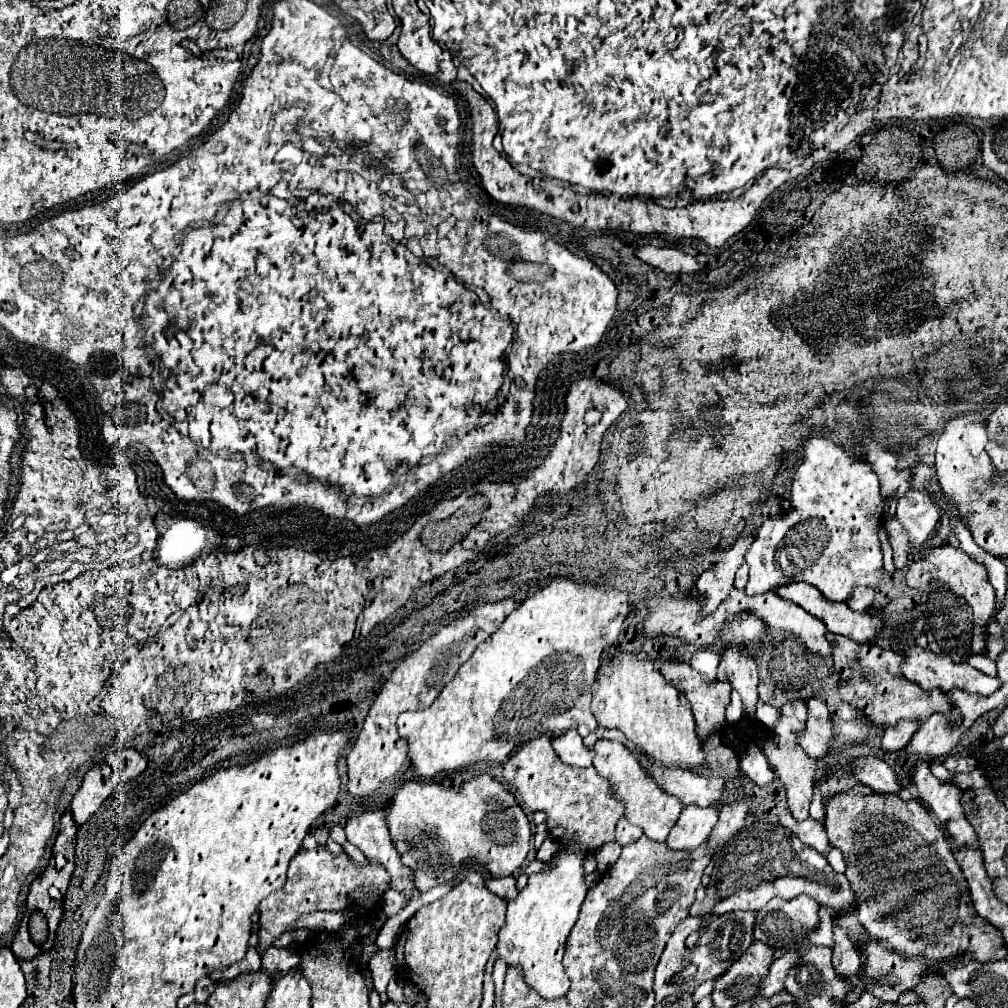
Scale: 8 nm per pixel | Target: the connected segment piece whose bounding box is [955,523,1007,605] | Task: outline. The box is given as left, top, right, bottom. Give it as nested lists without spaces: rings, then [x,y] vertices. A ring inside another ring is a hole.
[[[955,523],[955,533],[957,533],[959,541],[961,541],[961,549],[987,569],[989,583],[993,585],[993,589],[997,593],[997,603],[1003,605],[1005,603],[1005,593],[1007,593],[1007,567],[1005,567],[1005,563],[999,557],[995,557],[989,551],[985,551],[983,547],[979,547],[971,539],[969,529],[963,523]]]

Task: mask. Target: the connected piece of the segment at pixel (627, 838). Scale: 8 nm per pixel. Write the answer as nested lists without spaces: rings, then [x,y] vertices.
[[[625,817],[619,819],[617,829],[615,829],[615,843],[619,843],[621,847],[625,847],[625,845],[637,841],[641,835],[643,835],[641,827],[633,827]]]

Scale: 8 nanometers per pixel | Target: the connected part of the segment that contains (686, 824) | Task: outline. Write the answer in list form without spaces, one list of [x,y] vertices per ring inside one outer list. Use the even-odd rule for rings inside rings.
[[[685,807],[679,815],[677,827],[671,829],[667,845],[673,851],[695,851],[711,835],[717,823],[717,807]]]

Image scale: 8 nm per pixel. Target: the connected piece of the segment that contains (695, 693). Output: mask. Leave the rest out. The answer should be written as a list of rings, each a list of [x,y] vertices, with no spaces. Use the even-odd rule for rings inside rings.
[[[667,659],[667,661],[661,661],[659,663],[659,673],[673,685],[679,689],[679,693],[689,701],[691,705],[691,711],[693,711],[693,717],[695,717],[695,723],[697,723],[697,735],[705,741],[709,739],[713,733],[717,733],[723,725],[725,725],[725,711],[731,703],[731,685],[729,683],[707,683],[701,679],[701,675],[689,665],[689,663],[681,663],[677,659]]]

